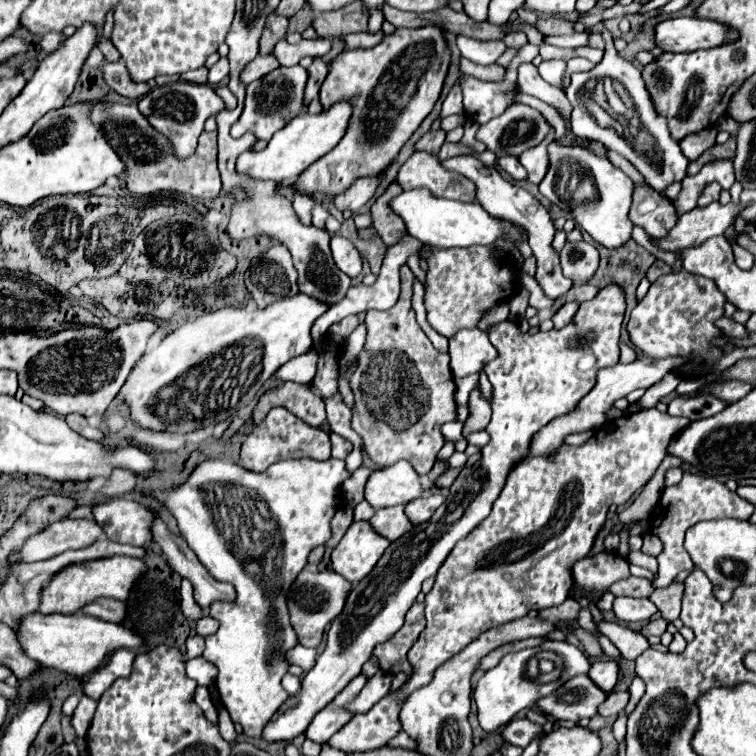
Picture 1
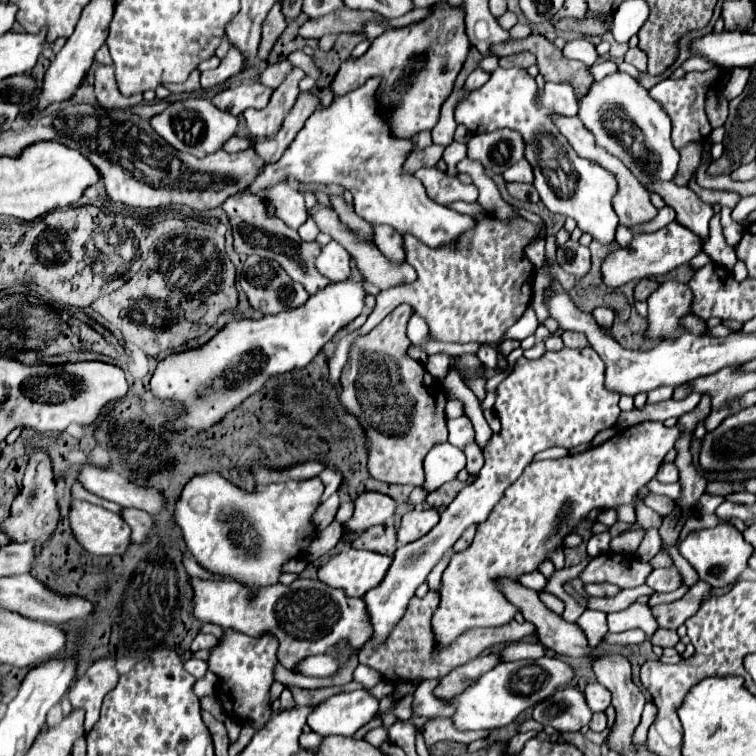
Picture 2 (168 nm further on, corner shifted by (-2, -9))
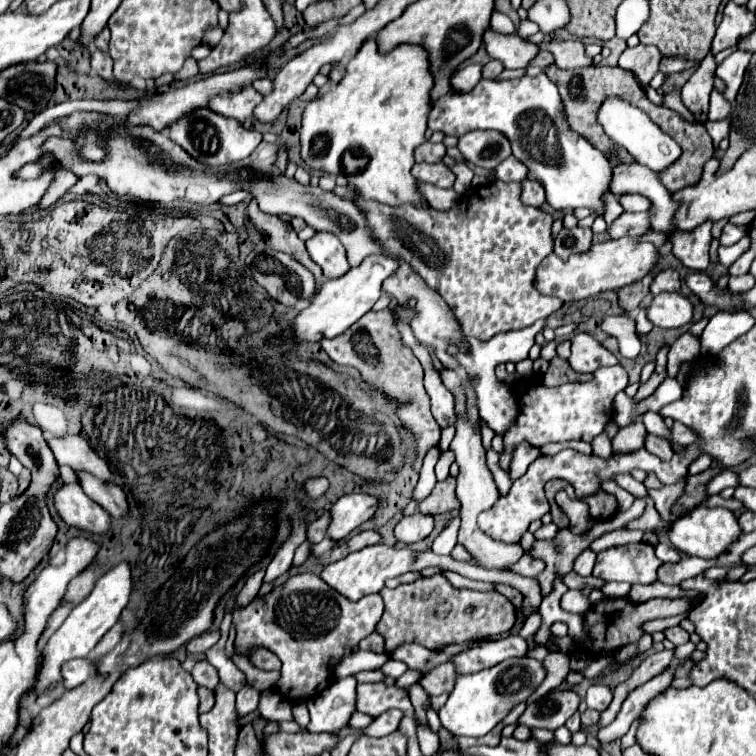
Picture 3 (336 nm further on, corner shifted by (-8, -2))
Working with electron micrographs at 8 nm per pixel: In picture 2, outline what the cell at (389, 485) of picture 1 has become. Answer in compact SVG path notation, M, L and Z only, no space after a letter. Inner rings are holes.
M364 492L354 500L354 512L350 520L342 524L344 532L364 532L376 524L388 524L394 516L396 502L390 496L378 492Z

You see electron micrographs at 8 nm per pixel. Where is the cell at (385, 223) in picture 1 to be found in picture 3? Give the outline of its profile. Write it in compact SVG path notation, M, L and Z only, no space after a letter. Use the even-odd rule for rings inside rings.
M430 141L422 143L422 145L414 151L416 163L422 163L422 161L426 161L426 163L438 163L438 161L442 161L444 155L446 155L444 143L430 143Z

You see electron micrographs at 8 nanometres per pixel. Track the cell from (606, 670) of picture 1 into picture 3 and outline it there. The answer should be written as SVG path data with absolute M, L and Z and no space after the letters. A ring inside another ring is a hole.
M590 685L584 701L586 701L588 709L604 711L612 701L612 689L606 687L606 685Z

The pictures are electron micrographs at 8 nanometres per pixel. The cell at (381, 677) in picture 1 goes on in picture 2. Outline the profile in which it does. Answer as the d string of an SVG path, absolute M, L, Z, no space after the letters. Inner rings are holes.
M368 690L340 692L318 704L306 724L320 736L354 736L364 724L368 724L378 710L378 702Z

